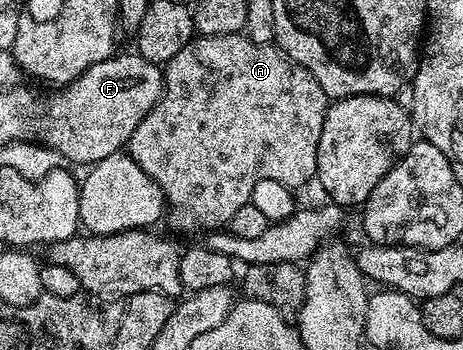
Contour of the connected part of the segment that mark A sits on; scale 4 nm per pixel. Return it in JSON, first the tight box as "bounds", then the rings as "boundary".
{"bounds":[126,34,330,232],"boundary":[[[237,34],[235,36],[202,36],[197,35],[189,44],[182,46],[174,58],[170,58],[162,68],[164,74],[164,93],[160,95],[160,101],[138,122],[138,128],[134,134],[130,134],[126,151],[154,182],[162,190],[167,204],[166,224],[177,228],[180,232],[200,232],[205,230],[220,230],[234,218],[234,213],[241,206],[250,203],[254,194],[254,186],[258,182],[269,180],[270,182],[282,182],[291,190],[299,190],[304,183],[310,181],[316,174],[316,163],[318,162],[318,142],[322,138],[322,126],[330,107],[328,95],[318,86],[318,82],[302,66],[298,66],[290,57],[284,55],[275,43],[259,44],[250,42],[247,35]]]}

